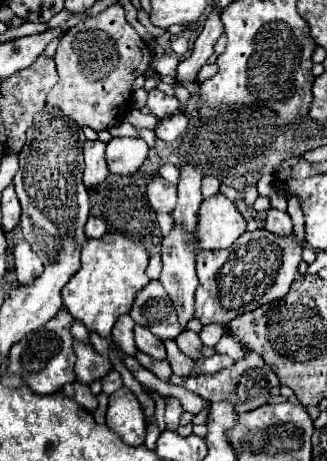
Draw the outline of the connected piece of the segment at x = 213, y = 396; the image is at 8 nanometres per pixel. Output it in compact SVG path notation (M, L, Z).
M244 348L244 358L234 362L234 366L222 370L222 372L216 372L214 376L200 376L200 378L180 378L180 376L170 376L168 380L170 384L176 384L176 386L182 386L202 398L208 398L212 402L220 402L220 400L228 400L234 404L236 412L242 414L242 412L250 412L250 410L256 410L258 406L264 406L270 398L270 390L272 388L278 388L280 386L280 380L276 376L276 372L264 364L262 356L258 356L256 352L250 352L248 348Z

